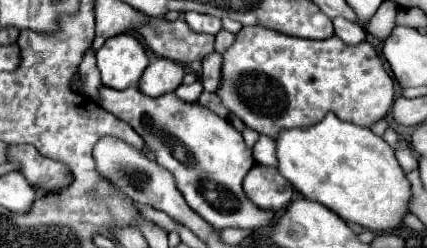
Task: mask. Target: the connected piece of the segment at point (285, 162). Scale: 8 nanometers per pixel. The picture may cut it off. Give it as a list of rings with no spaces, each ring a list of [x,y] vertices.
[[[327,114],[323,122],[317,122],[305,130],[301,128],[283,130],[275,142],[277,142],[279,172],[303,196],[317,200],[319,204],[337,212],[337,216],[341,216],[345,222],[357,224],[373,232],[395,232],[403,228],[403,220],[409,214],[409,204],[411,204],[409,180],[405,178],[391,146],[383,138],[375,136],[369,128],[343,122],[335,114]]]

